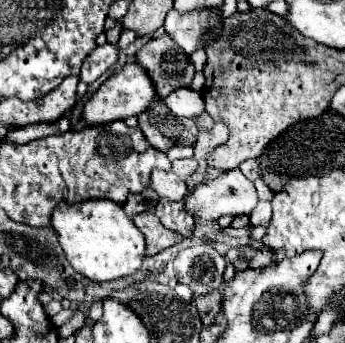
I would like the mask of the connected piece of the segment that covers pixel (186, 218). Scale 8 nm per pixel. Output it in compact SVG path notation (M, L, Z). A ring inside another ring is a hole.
M160 198L156 206L156 216L162 220L162 224L186 238L194 232L194 218L184 210L184 202L172 202L168 198Z

